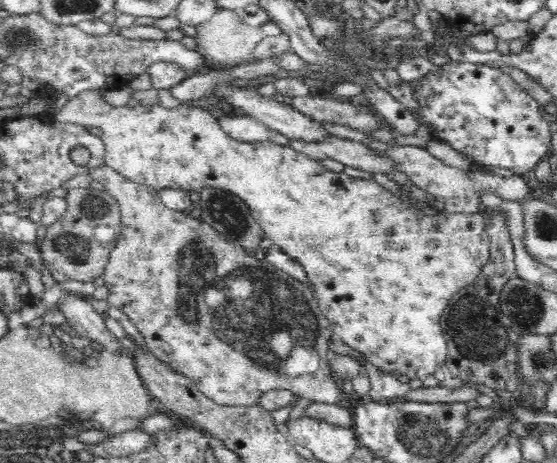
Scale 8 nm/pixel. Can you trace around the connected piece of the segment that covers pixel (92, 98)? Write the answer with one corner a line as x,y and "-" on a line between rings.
103,90
85,91
77,95
65,104
55,115
55,119
63,123
80,123
88,128
102,129
103,142
105,142
106,157
104,164
121,173
125,178
134,183
145,184
155,190
182,190
185,192
195,191
200,193
203,189
219,189
230,192
235,198
242,200
248,207
249,212
264,232
270,242
277,245
289,257
303,264
307,271
309,280
315,284
315,293
319,297
318,303
323,314
333,326
333,336
343,340
345,344
363,352
369,362
375,364
381,370
396,375
406,375
411,380
423,381
429,374
433,374
439,365
444,363
447,355
447,344
440,327
444,312
450,305
452,298
463,290
466,285
473,283
479,272
490,258
489,238
485,232
486,215
479,212
473,214
450,213
442,208
439,211
429,211
426,208
418,209
415,204
407,205
395,194
375,183
372,179
353,178
344,173
335,174
325,170
317,160
308,159
298,151
293,151
288,145
275,144
267,139
255,142
242,142
233,139
218,122
203,108
181,104
177,108
166,108
160,105
135,105
135,107
111,107
102,100

